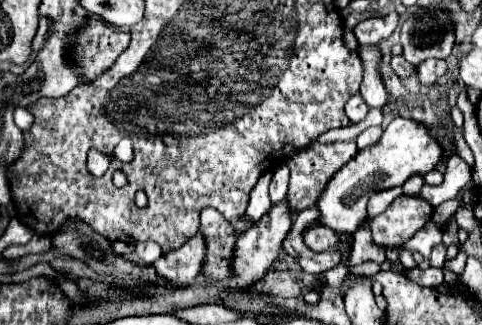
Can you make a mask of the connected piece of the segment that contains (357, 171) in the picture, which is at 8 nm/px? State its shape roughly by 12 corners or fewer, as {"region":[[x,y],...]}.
{"region":[[395,118],[325,186],[319,226],[355,232],[371,194],[441,160],[429,128]]}

